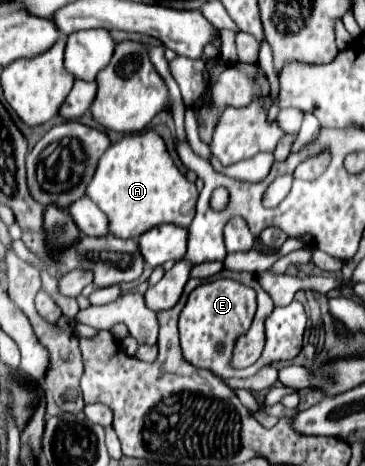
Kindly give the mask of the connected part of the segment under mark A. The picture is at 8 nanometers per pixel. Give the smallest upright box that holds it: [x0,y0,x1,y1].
[86,130,198,240]

